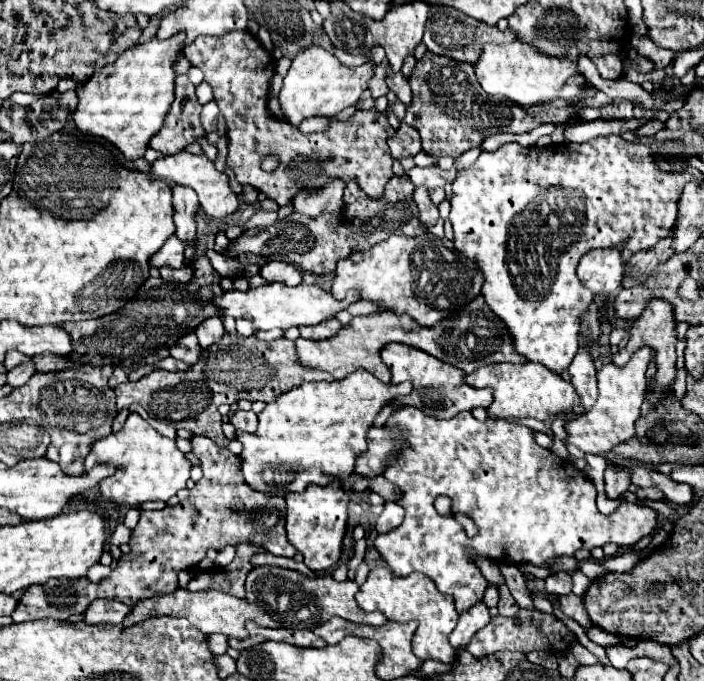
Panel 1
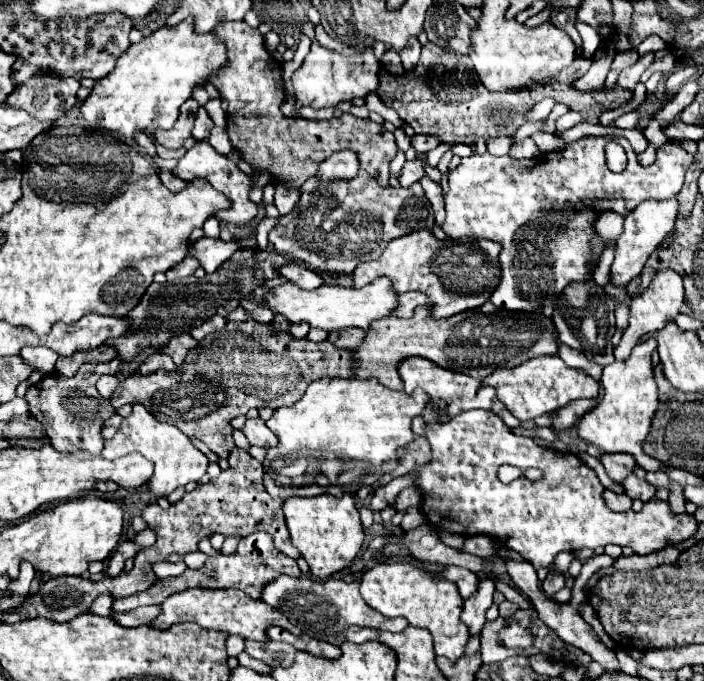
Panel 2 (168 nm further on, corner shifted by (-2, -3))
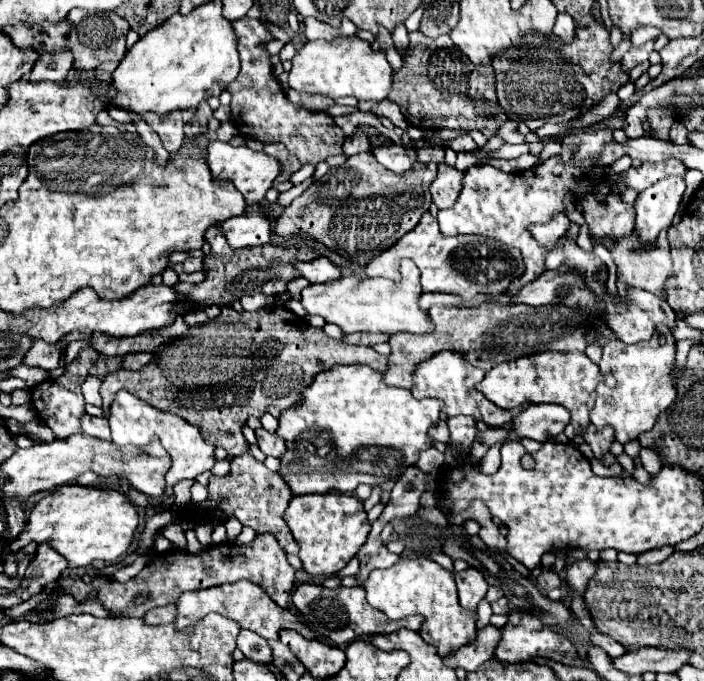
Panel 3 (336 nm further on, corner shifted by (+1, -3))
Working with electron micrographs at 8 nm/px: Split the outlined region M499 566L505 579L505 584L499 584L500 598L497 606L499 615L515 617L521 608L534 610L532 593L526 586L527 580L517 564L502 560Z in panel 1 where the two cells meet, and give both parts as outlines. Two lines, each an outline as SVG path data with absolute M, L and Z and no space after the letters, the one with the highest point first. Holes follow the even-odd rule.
M502 560L499 563L502 575L504 575L505 585L508 586L510 593L516 600L516 604L523 609L534 610L534 601L532 593L526 586L527 580L524 578L517 564L510 563L508 560Z
M499 584L500 598L498 603L499 615L503 617L515 617L520 611L520 606L516 604L516 600L510 593L508 586L505 584Z

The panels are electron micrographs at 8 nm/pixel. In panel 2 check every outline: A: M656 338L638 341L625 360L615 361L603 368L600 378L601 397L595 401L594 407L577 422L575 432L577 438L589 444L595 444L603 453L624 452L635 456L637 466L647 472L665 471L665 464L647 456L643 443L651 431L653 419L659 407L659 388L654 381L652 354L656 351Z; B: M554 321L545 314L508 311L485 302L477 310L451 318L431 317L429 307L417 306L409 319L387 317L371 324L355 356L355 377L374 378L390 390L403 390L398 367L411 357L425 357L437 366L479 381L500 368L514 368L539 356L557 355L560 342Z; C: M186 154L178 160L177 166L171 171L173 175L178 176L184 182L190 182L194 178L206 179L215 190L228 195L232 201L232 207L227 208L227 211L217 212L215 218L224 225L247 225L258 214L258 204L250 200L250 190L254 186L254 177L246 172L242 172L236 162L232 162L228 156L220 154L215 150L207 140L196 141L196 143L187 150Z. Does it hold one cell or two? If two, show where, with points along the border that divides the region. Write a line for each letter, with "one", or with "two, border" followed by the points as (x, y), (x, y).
A: one
B: one
C: one

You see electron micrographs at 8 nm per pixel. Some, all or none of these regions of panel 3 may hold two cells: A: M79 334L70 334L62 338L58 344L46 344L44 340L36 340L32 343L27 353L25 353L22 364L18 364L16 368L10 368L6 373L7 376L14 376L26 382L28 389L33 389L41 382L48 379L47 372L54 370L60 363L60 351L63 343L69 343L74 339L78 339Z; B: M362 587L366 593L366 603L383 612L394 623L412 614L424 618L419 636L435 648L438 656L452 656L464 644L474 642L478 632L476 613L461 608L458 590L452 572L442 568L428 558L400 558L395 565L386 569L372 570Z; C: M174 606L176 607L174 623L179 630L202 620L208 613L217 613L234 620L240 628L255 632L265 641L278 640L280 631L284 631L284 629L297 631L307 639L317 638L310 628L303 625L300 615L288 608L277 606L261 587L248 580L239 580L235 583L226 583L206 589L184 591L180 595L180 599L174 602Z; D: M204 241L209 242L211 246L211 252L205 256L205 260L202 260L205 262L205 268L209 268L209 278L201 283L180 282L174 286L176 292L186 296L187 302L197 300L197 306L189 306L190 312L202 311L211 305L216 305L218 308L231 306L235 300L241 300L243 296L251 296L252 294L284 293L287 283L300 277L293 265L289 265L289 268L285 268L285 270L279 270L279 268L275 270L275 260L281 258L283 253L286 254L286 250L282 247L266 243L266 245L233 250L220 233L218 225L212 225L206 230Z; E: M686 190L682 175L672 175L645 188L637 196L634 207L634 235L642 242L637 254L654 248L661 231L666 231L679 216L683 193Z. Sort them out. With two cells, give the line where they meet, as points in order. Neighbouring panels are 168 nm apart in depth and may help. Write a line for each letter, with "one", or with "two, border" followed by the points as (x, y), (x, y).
A: two, border (22, 364), (25, 363), (48, 370)
B: one
C: one
D: one
E: one

